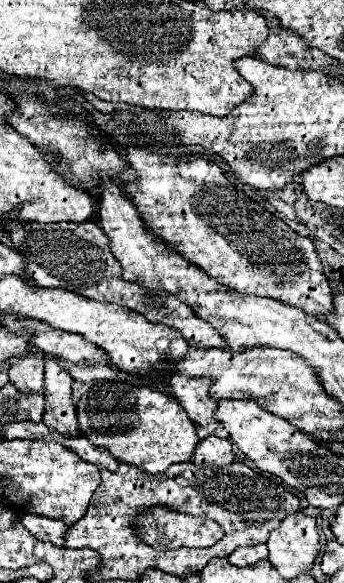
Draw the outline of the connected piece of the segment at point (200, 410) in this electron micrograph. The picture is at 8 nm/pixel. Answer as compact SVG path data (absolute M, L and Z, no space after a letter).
M176 374L176 378L170 378L172 396L188 412L190 420L216 432L220 428L220 422L214 418L218 402L210 398L208 394L210 386L212 386L210 378L190 378L184 374Z

